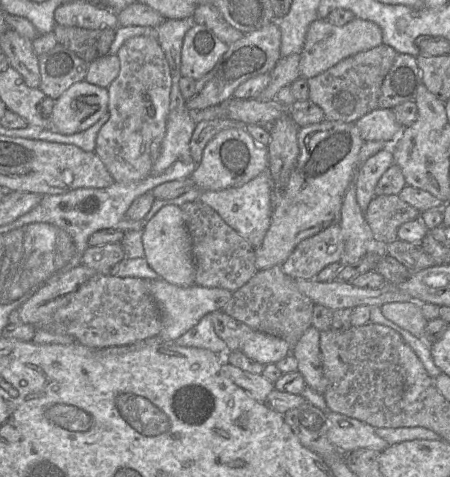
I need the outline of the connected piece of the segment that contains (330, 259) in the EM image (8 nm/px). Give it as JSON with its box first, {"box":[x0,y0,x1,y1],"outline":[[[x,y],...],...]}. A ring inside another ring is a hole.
{"box":[281,224,344,280],"outline":[[[332,224],[301,241],[281,268],[293,279],[314,280],[327,265],[341,262],[343,254],[344,239],[340,225]]]}

